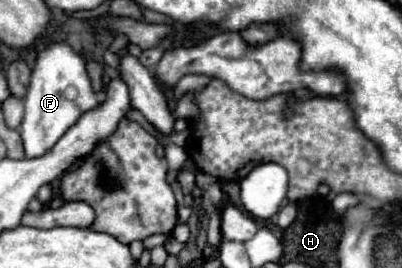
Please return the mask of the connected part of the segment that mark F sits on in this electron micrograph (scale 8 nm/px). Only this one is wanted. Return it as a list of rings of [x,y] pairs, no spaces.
[[[49,41],[41,51],[37,51],[35,67],[31,73],[31,85],[25,95],[25,117],[19,127],[25,157],[41,157],[47,153],[63,133],[75,125],[75,121],[87,111],[97,107],[106,99],[105,91],[96,93],[87,75],[87,59],[75,51],[67,41]]]

